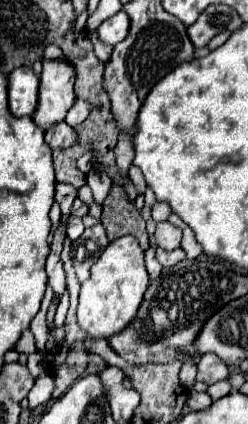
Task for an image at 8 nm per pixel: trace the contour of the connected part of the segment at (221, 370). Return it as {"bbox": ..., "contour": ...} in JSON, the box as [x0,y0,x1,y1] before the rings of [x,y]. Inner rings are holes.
{"bbox":[197,354,229,384],"contour":[[[203,354],[197,364],[197,380],[205,384],[215,384],[219,380],[225,380],[229,376],[229,368],[215,356],[215,354]]]}

